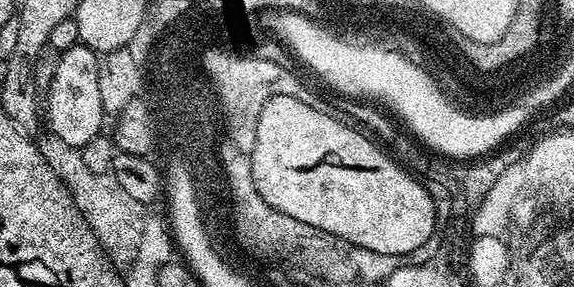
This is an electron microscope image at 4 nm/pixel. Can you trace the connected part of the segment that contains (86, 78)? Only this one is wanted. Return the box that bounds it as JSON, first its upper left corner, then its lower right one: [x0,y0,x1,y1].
[44,44,104,150]

